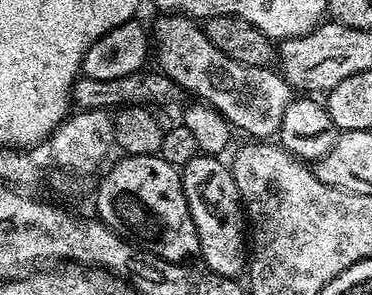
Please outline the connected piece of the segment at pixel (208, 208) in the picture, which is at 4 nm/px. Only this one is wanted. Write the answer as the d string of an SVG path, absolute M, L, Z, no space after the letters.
M199 154L184 168L181 168L182 188L189 203L193 224L200 237L199 256L203 266L214 275L237 278L247 264L246 218L236 187L233 170L221 158Z

